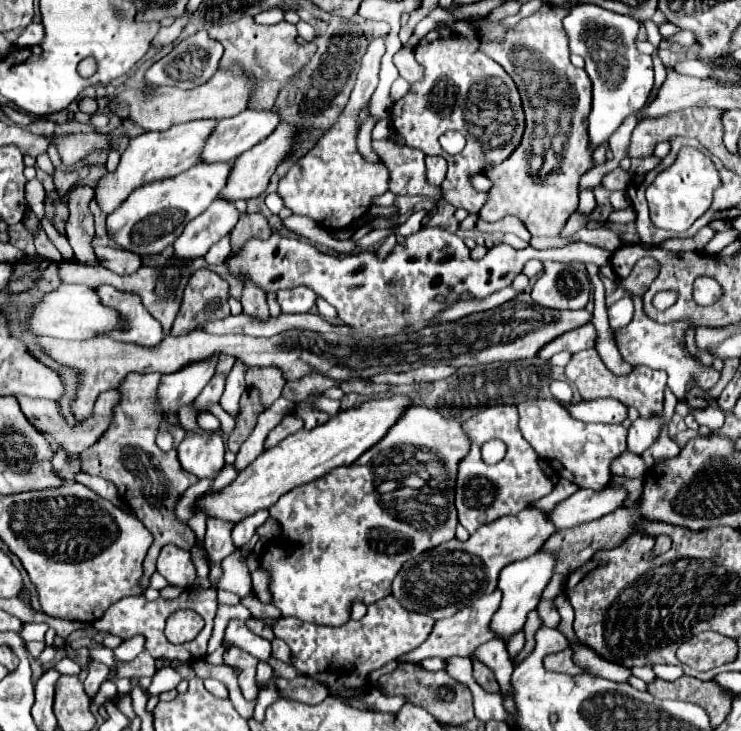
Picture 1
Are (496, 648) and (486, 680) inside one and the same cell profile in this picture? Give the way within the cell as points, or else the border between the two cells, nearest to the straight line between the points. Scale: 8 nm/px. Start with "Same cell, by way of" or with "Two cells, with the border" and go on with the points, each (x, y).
Two cells, with the border (472, 657), (477, 657), (481, 662), (488, 665), (490, 669), (493, 669), (495, 678), (500, 686), (500, 691)

